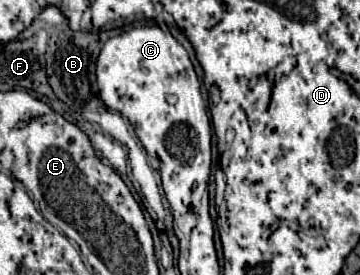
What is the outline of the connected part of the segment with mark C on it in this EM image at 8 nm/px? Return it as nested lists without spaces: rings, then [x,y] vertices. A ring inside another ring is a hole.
[[[134,27],[126,33],[110,37],[102,45],[100,55],[96,59],[96,81],[100,89],[100,99],[106,103],[106,107],[116,109],[124,117],[128,117],[128,121],[132,123],[148,155],[156,155],[160,159],[162,189],[170,203],[174,219],[178,219],[188,209],[192,187],[196,183],[209,183],[212,163],[211,118],[204,107],[204,101],[200,95],[200,83],[196,79],[196,73],[186,49],[170,33],[164,33],[160,27]],[[168,93],[178,95],[178,101],[174,105],[166,101]]]

